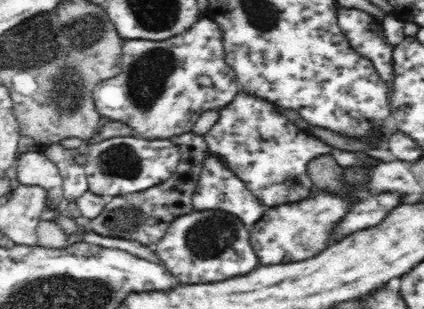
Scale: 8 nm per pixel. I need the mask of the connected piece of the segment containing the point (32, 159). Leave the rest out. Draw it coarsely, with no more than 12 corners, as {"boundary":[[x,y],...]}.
{"boundary":[[44,150],[20,153],[18,180],[46,191],[44,210],[65,204],[60,168]]}

